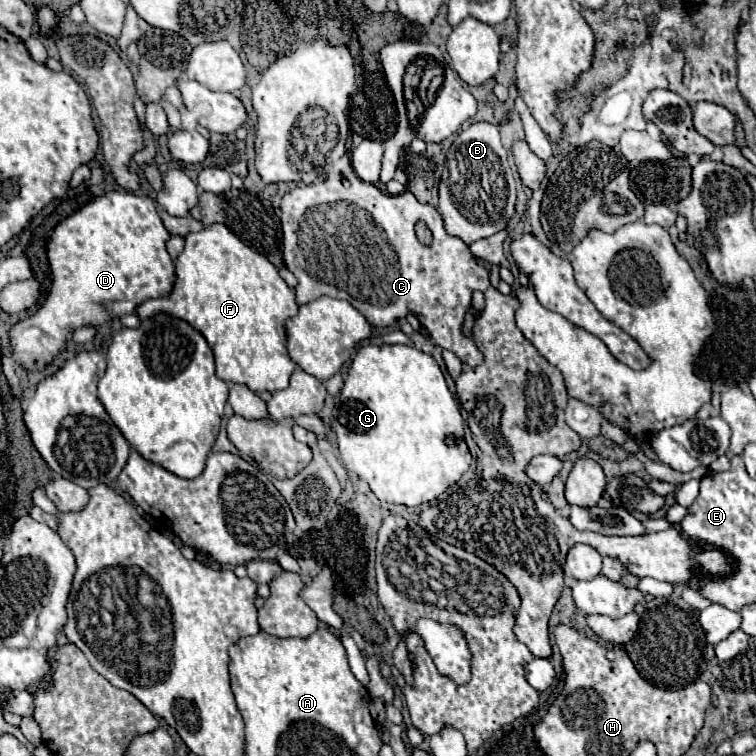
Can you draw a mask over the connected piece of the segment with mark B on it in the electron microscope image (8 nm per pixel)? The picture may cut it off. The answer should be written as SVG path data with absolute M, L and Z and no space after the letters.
M469 125L449 147L439 183L439 213L447 233L461 237L467 245L489 237L507 227L515 215L515 201L515 179L507 163L507 151L499 139L499 125Z

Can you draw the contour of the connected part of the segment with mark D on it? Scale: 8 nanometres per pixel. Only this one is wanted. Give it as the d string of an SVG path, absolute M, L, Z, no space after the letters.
M109 191L61 221L47 243L47 259L53 277L51 293L35 315L11 327L13 353L1 359L13 395L21 393L17 367L35 369L51 363L55 353L65 349L73 327L101 325L133 313L133 309L147 299L169 295L175 269L165 243L171 235L185 237L191 231L202 229L203 223L191 215L171 217L167 211L161 211L159 217L151 197L129 191Z

